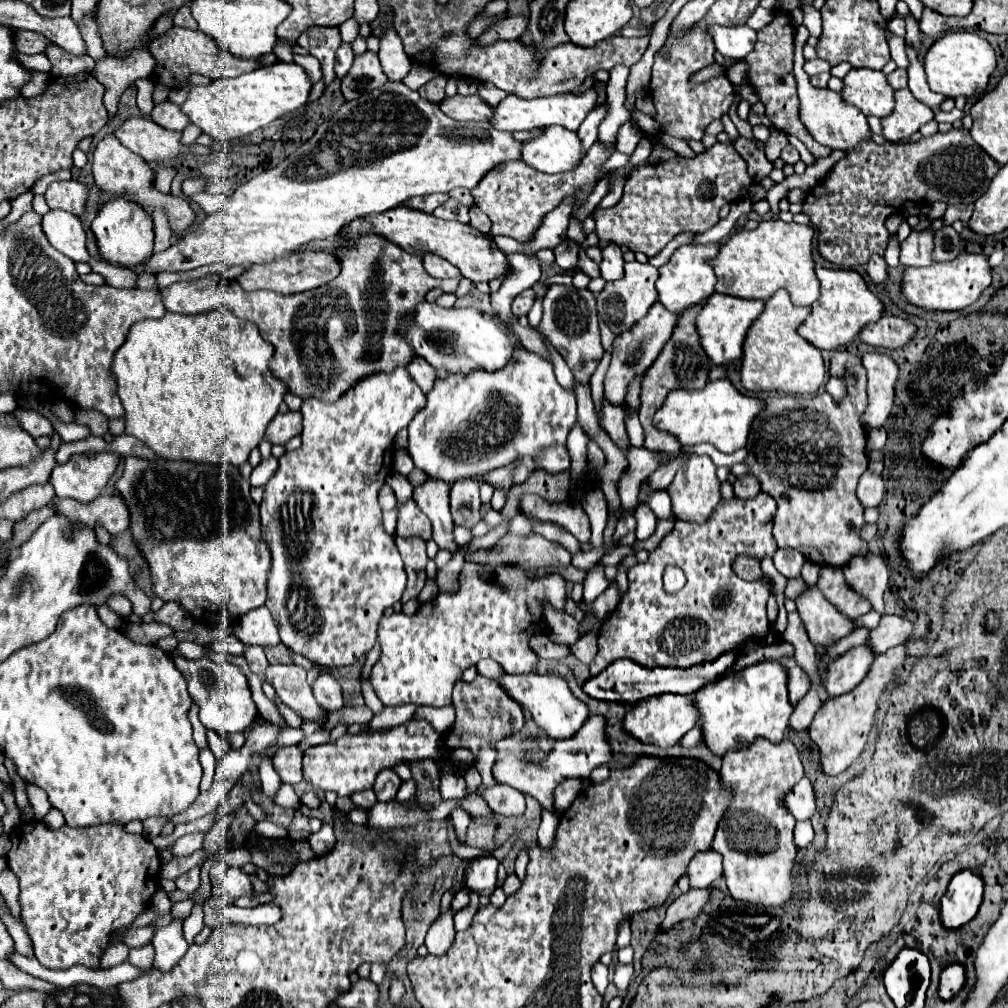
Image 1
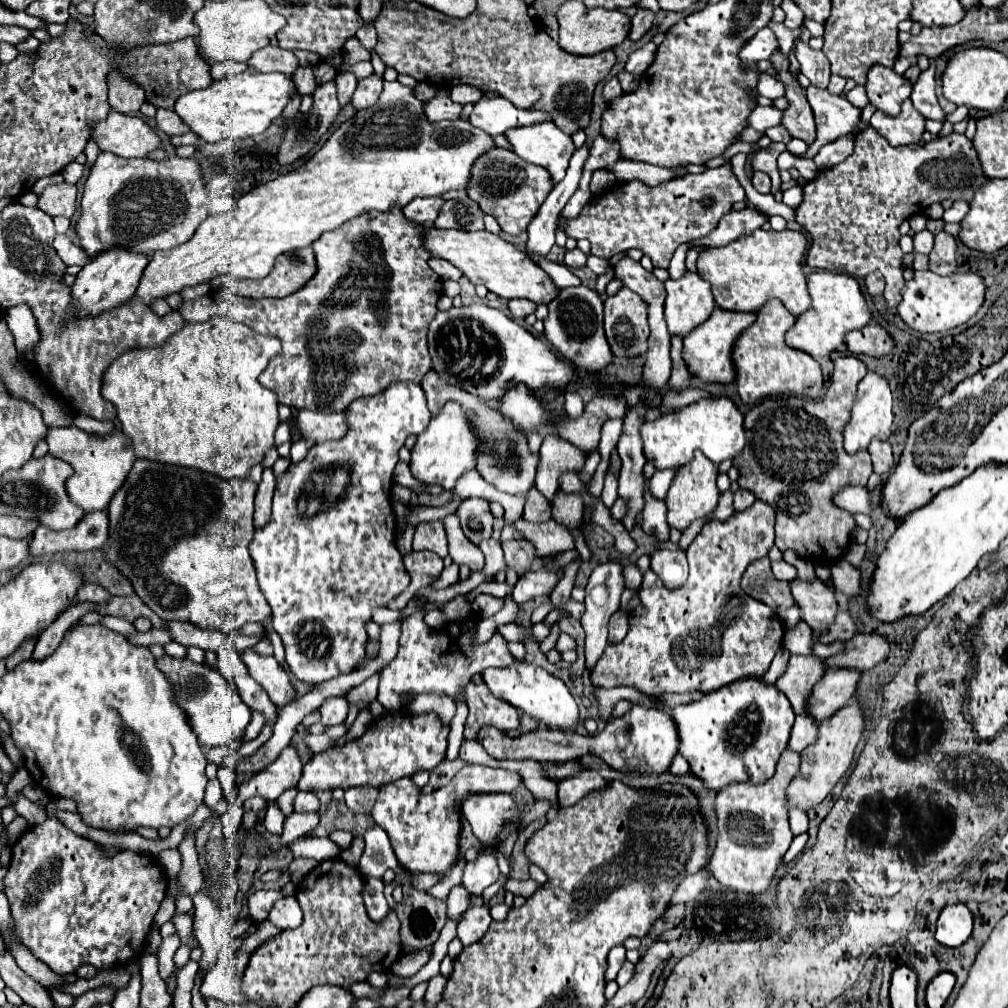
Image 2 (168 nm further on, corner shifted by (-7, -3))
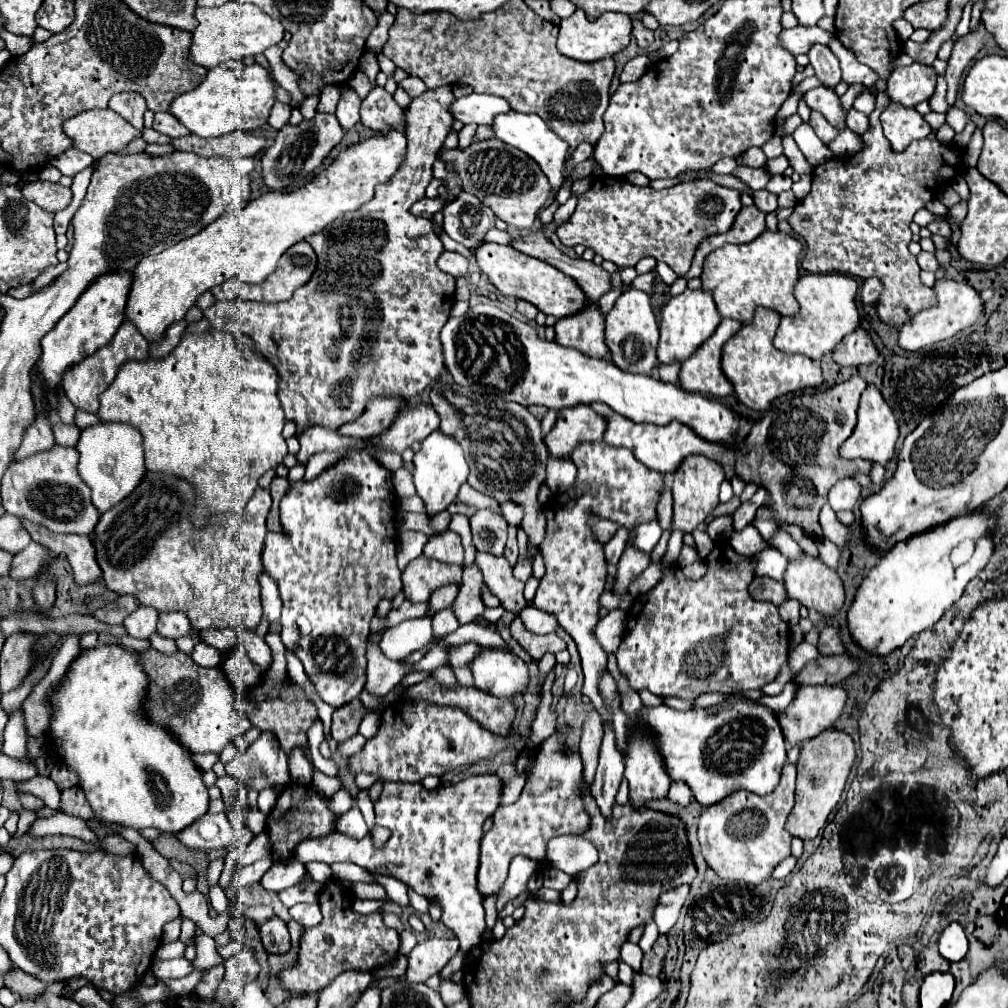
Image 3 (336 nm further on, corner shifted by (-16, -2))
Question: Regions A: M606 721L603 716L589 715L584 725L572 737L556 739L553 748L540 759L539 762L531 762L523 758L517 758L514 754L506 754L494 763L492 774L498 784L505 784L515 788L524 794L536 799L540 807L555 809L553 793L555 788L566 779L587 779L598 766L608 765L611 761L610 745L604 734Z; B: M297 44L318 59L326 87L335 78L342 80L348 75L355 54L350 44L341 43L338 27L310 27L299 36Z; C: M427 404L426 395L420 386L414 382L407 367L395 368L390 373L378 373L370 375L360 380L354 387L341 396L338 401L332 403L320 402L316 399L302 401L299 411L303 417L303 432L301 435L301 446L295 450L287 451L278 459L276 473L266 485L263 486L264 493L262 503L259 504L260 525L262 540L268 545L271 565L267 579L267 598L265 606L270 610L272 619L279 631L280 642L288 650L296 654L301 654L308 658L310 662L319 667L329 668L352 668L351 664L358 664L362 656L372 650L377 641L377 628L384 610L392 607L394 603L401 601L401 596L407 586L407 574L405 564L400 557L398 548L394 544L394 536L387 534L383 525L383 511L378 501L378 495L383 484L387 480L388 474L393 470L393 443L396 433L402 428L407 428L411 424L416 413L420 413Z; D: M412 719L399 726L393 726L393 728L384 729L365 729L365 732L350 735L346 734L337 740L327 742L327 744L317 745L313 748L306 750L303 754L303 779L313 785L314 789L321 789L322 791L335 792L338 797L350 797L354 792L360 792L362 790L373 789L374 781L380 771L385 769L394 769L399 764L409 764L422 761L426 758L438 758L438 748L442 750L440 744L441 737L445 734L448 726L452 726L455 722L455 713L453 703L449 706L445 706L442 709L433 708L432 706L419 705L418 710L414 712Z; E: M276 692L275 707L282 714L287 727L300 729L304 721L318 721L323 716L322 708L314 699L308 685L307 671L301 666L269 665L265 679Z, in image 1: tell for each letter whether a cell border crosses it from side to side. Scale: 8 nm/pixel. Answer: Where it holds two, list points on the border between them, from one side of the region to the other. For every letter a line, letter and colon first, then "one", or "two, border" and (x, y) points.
A: one
B: two, border (341, 43), (334, 53), (334, 73), (337, 77)
C: one
D: two, border (412, 718), (425, 719), (442, 734)
E: two, border (276, 694), (290, 707), (304, 720)

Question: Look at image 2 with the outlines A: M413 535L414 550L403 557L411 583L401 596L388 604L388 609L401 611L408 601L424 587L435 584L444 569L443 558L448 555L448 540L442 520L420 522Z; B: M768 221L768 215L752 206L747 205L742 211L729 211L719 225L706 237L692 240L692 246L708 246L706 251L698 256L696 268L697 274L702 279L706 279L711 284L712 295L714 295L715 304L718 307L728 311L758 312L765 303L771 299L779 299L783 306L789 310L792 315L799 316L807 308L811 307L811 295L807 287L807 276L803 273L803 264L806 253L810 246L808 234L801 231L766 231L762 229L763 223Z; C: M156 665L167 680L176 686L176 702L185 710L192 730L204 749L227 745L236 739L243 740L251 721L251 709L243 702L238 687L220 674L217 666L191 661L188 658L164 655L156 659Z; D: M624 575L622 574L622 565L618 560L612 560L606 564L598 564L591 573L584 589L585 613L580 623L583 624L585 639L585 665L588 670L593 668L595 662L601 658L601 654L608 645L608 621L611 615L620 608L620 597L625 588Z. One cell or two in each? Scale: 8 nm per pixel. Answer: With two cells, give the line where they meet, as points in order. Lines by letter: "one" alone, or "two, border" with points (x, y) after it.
A: two, border (414, 550), (426, 549), (434, 551), (442, 558)
B: two, border (760, 228), (738, 236), (724, 245), (708, 248)
C: one
D: one

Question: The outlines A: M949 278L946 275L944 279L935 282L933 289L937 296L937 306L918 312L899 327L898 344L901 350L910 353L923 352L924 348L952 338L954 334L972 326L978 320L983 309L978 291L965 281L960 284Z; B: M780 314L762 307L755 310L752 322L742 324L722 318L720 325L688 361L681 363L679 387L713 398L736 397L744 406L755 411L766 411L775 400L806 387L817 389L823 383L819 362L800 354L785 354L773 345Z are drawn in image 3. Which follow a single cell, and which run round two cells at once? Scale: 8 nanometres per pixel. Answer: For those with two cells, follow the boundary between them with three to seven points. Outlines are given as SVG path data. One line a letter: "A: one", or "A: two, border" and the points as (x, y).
A: one
B: two, border (743, 324), (721, 347), (720, 368), (723, 375), (731, 383), (733, 395)

